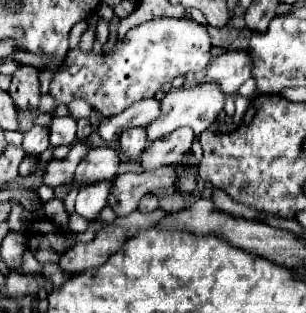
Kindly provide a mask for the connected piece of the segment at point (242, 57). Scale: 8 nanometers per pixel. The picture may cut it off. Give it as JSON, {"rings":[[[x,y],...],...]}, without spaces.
{"rings":[[[246,51],[222,53],[210,63],[204,79],[198,85],[216,83],[224,95],[236,95],[238,87],[252,77],[252,59],[248,57],[250,55]]]}

